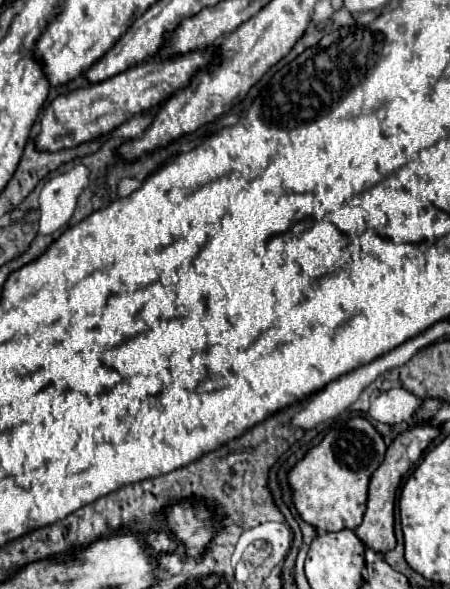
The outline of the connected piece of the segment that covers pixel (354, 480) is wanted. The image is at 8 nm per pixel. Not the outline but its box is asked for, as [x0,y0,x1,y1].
[289,417,385,531]

